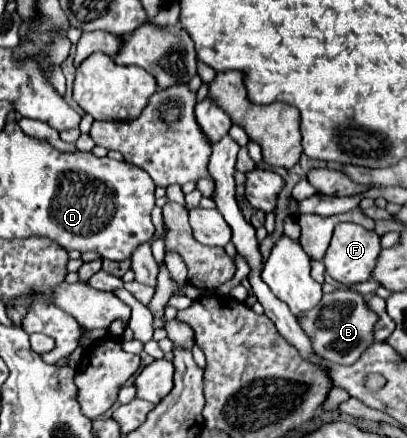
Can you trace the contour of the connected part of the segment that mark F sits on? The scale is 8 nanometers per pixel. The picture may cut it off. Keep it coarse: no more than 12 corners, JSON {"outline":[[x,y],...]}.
{"outline":[[337,223],[325,271],[343,285],[371,277],[379,235]]}

